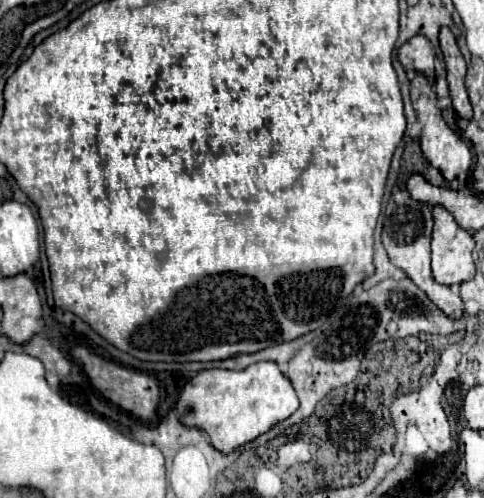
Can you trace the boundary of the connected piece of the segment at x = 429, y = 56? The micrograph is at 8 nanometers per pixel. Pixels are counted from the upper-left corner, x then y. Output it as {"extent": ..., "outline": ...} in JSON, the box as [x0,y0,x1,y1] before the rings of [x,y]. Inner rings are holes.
{"extent":[397,36,435,76],"outline":[[[413,36],[397,50],[397,58],[407,72],[419,72],[423,76],[435,74],[435,52],[425,36]]]}

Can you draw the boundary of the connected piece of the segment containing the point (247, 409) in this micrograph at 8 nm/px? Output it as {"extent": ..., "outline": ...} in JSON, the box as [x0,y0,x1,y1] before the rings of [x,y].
{"extent":[175,362,299,454],"outline":[[[257,362],[247,370],[203,370],[191,378],[175,404],[179,422],[187,428],[199,428],[209,434],[213,448],[229,454],[269,432],[277,422],[289,418],[299,408],[291,382],[281,374],[275,362]]]}

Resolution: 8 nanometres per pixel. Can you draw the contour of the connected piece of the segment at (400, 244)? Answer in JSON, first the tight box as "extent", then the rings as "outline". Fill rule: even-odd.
{"extent":[383,206,463,320],"outline":[[[395,206],[383,220],[383,246],[389,254],[389,260],[401,268],[419,290],[423,290],[429,300],[441,310],[445,312],[447,318],[457,320],[463,316],[463,300],[459,296],[453,294],[453,290],[449,286],[437,284],[431,276],[431,228],[433,228],[433,218],[431,218],[431,206]]]}

